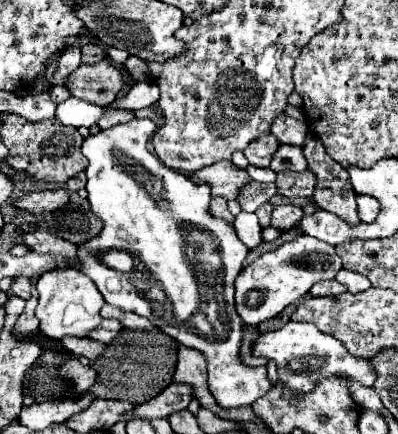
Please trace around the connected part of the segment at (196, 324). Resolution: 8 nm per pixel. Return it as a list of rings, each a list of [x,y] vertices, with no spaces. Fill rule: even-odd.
[[[132,119],[130,123],[114,125],[110,129],[100,131],[98,135],[90,135],[88,139],[84,139],[82,153],[90,161],[86,167],[88,201],[92,211],[102,219],[104,229],[96,239],[80,243],[76,249],[76,257],[64,259],[64,263],[86,273],[96,283],[106,303],[132,311],[136,315],[142,315],[150,319],[158,329],[174,337],[178,343],[202,351],[208,359],[210,393],[214,395],[216,403],[222,409],[236,409],[236,407],[250,405],[272,389],[272,381],[268,379],[266,367],[248,367],[238,357],[238,349],[242,341],[242,331],[240,331],[242,319],[240,315],[236,315],[236,307],[234,307],[234,279],[242,271],[242,261],[246,259],[250,249],[238,239],[232,223],[210,215],[212,189],[208,187],[208,183],[192,183],[190,177],[186,177],[184,173],[178,173],[176,169],[166,167],[156,157],[156,153],[150,149],[150,137],[154,135],[154,131],[156,131],[156,123],[152,119]],[[188,225],[208,229],[218,243],[222,269],[214,285],[208,285],[208,283],[200,285],[200,281],[196,279],[196,273],[190,267],[190,259],[184,251],[184,239],[182,239],[182,229]],[[110,249],[128,251],[134,259],[132,271],[122,273],[108,267],[102,261],[102,255],[104,251],[110,251]]]

